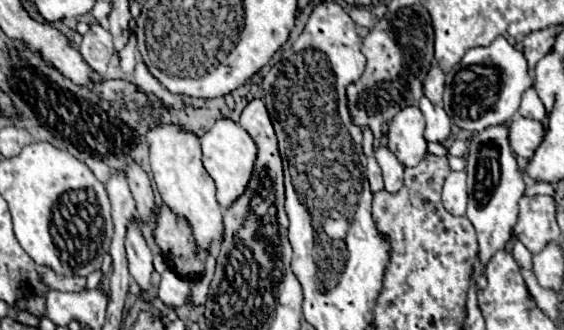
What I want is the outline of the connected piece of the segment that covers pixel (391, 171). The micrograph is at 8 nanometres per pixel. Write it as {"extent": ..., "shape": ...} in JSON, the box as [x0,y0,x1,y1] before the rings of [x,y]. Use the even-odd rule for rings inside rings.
{"extent":[375,147,403,193],"shape":[[[379,147],[375,149],[375,159],[379,161],[383,169],[383,179],[385,179],[385,189],[389,193],[397,193],[403,187],[403,165],[397,161],[397,157],[387,149]]]}

